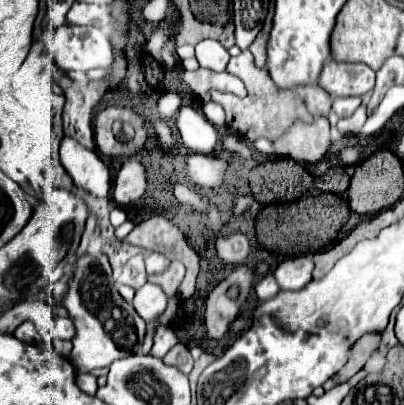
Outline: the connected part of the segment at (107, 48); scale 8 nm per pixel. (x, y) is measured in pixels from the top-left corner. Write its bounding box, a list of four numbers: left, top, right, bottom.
[44,26,114,72]

